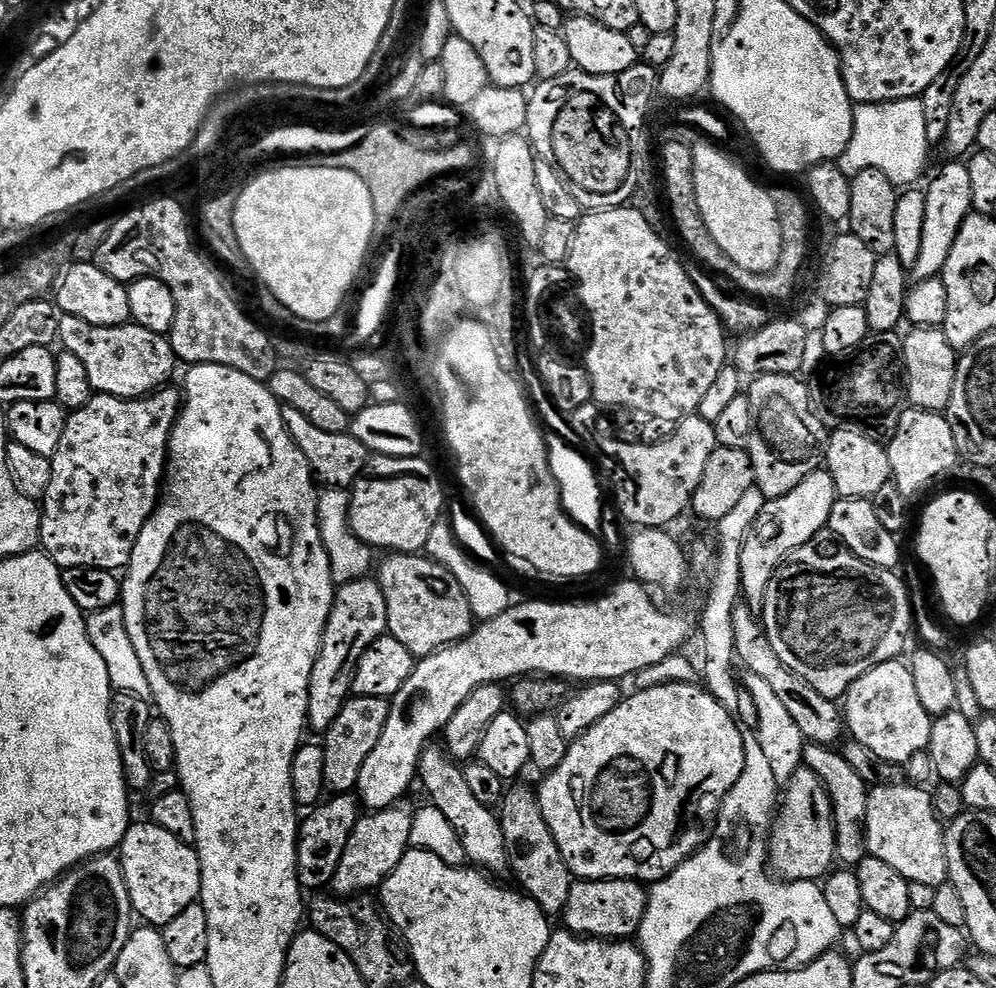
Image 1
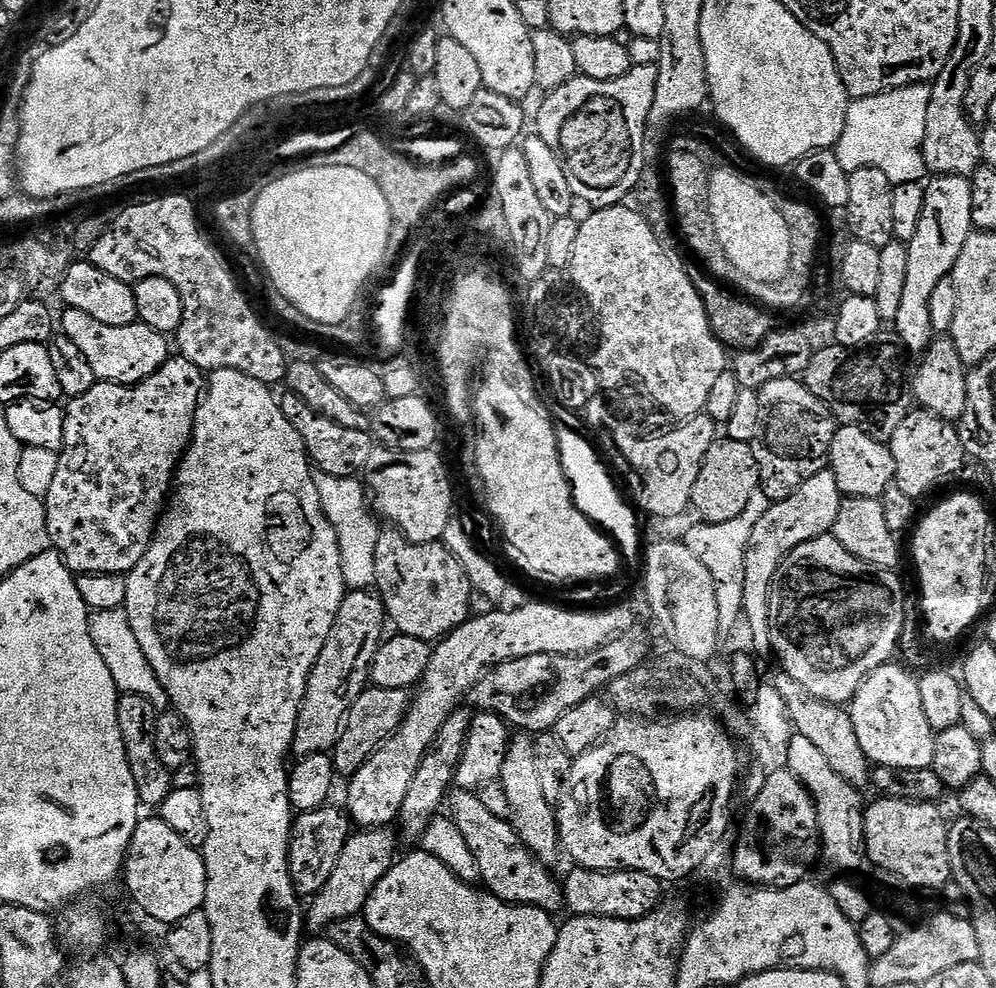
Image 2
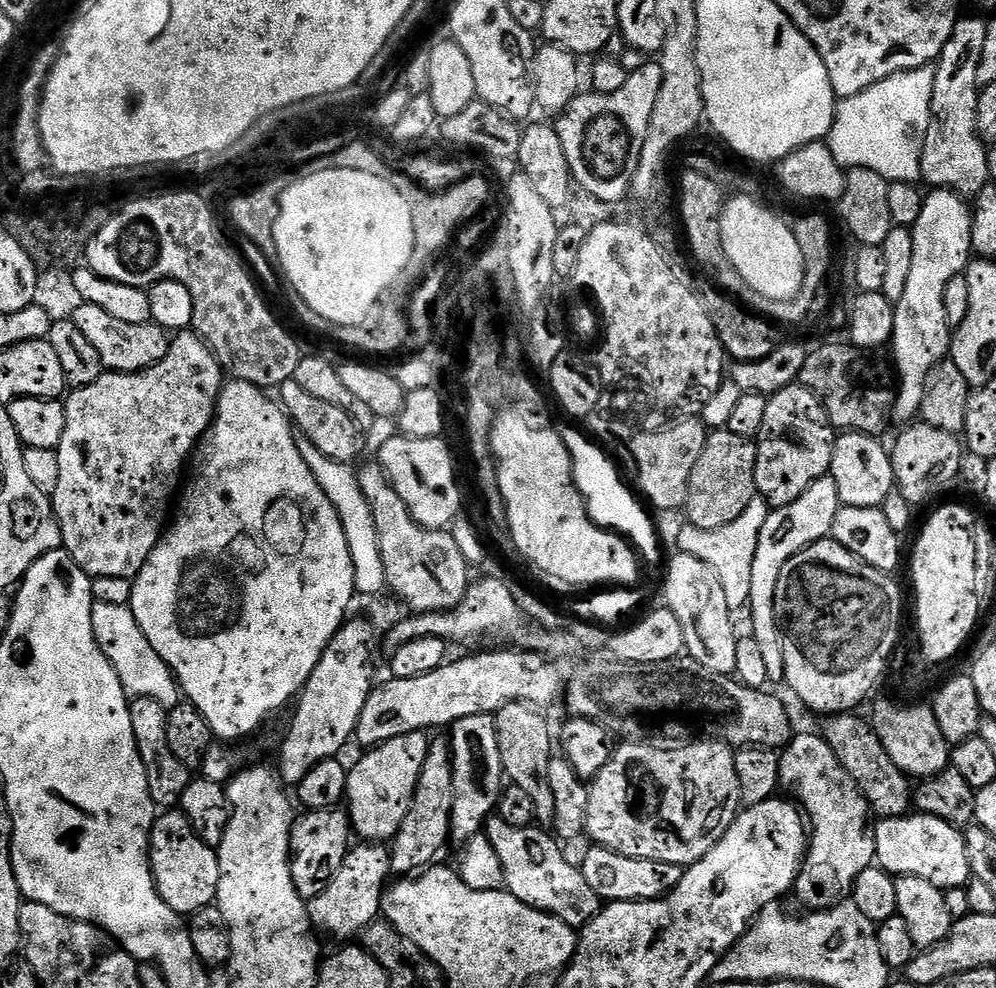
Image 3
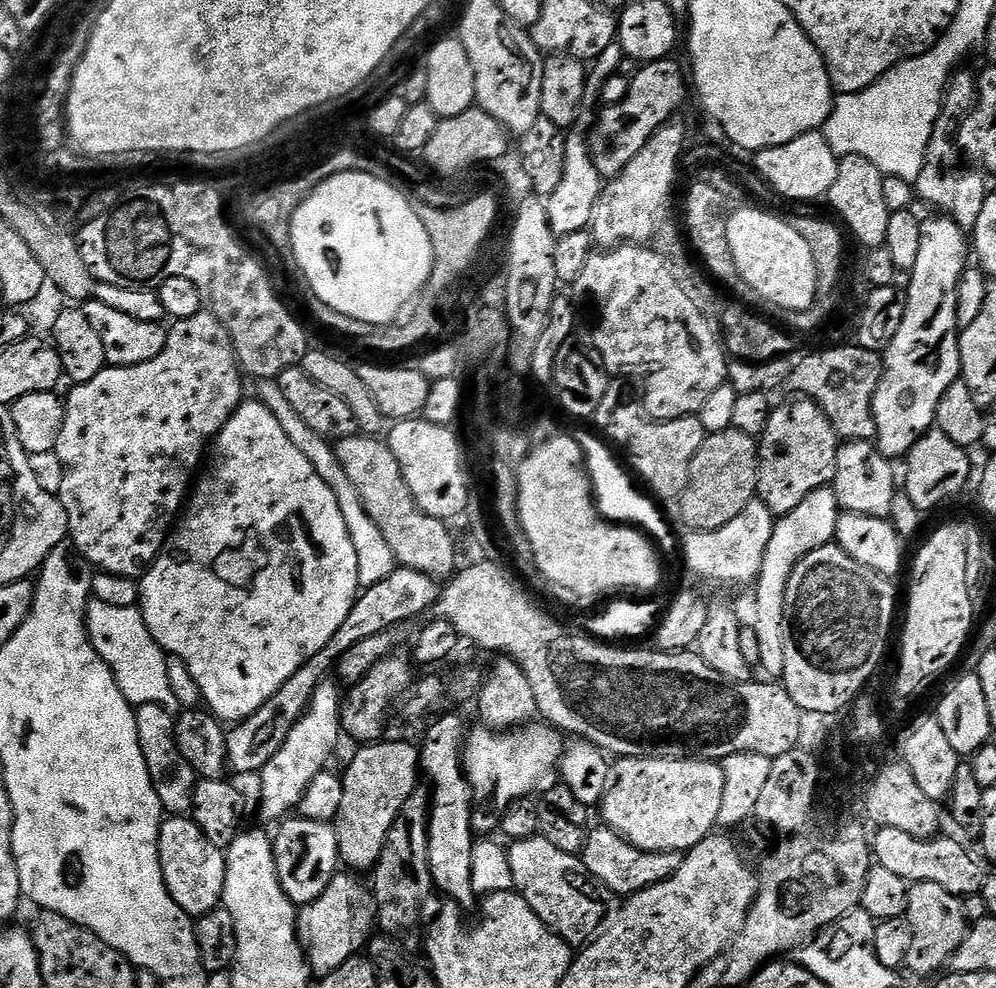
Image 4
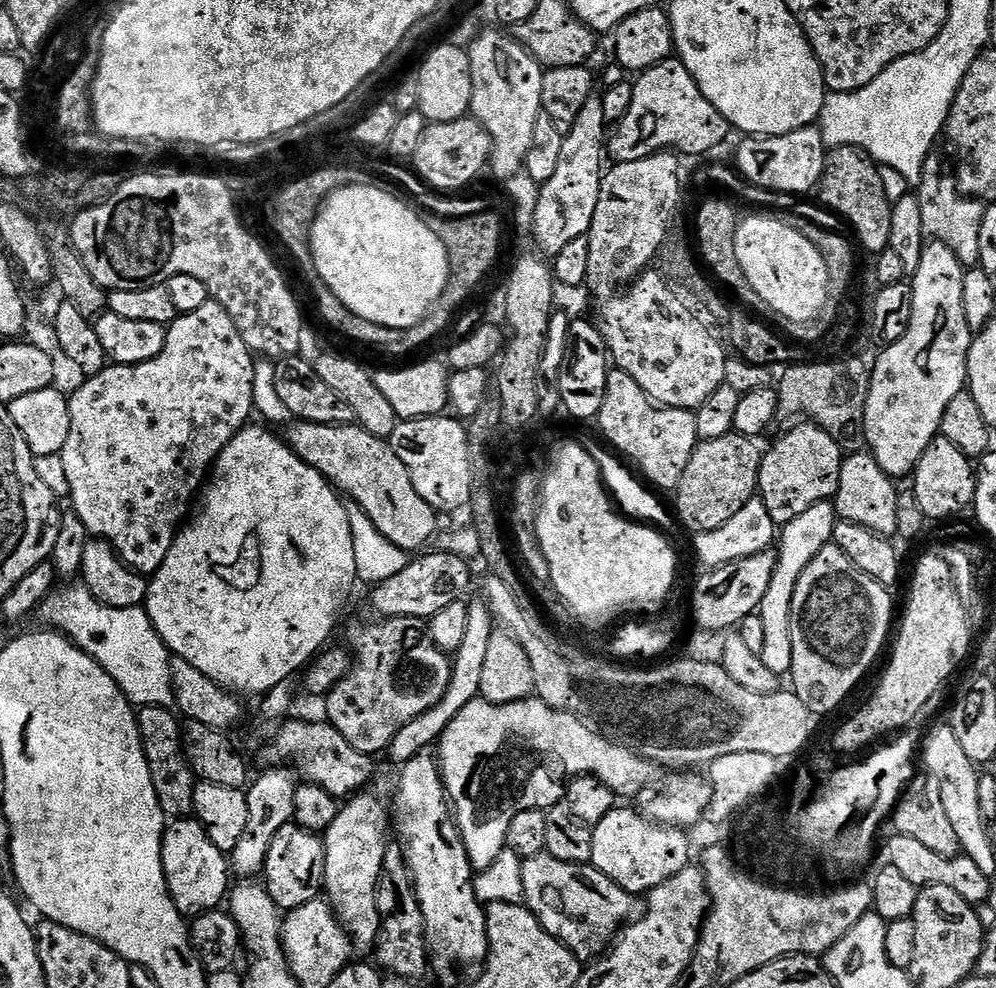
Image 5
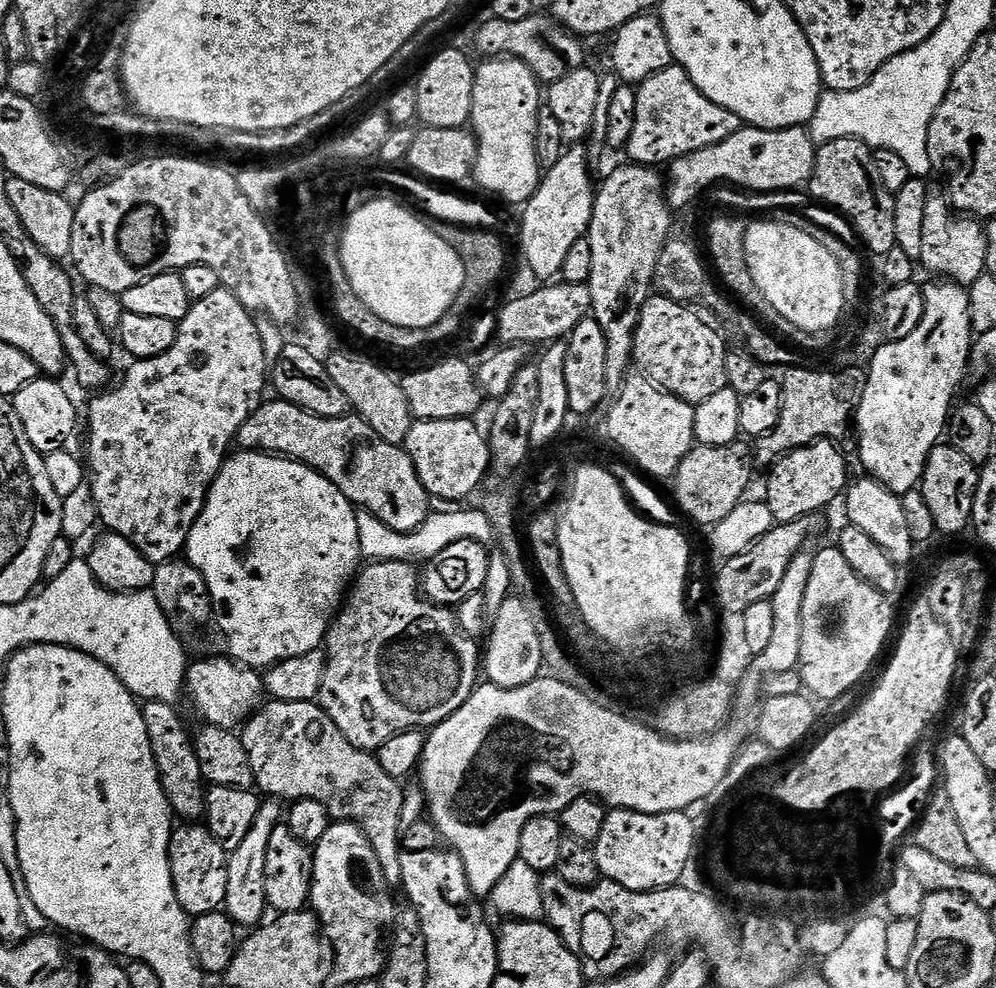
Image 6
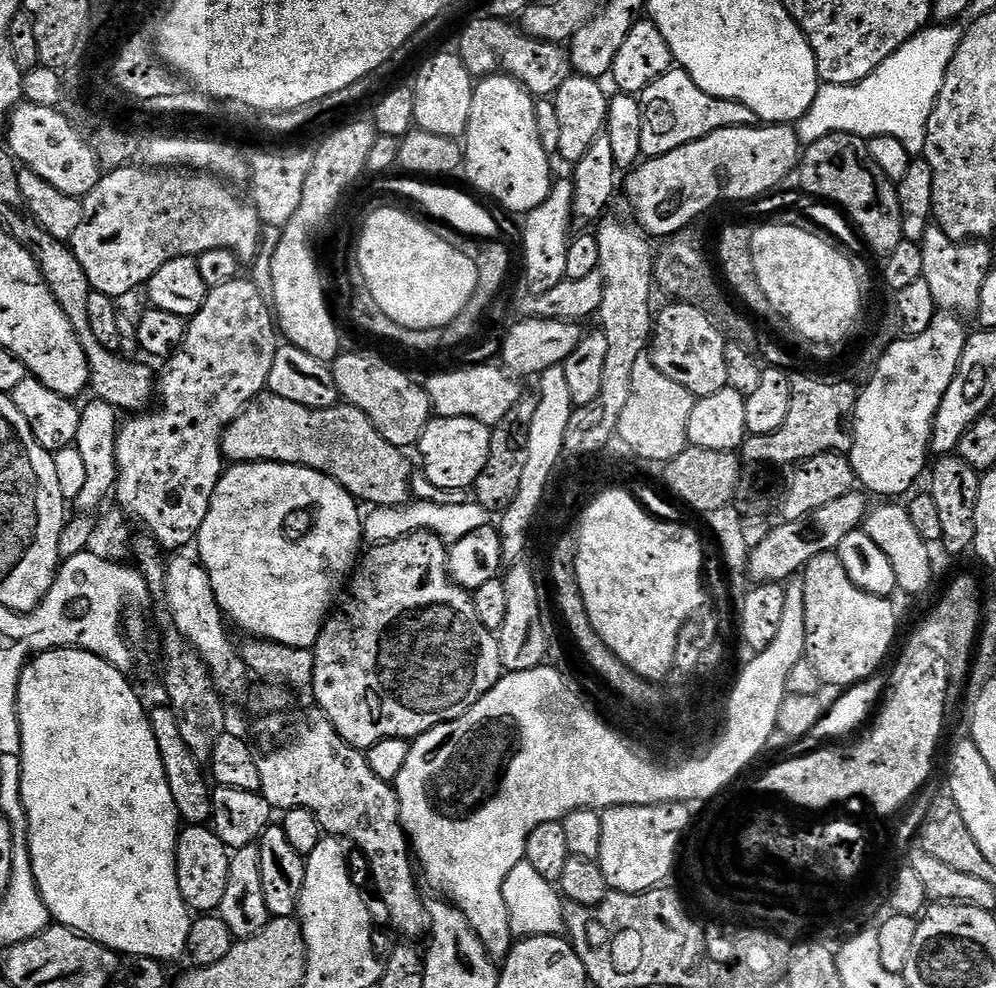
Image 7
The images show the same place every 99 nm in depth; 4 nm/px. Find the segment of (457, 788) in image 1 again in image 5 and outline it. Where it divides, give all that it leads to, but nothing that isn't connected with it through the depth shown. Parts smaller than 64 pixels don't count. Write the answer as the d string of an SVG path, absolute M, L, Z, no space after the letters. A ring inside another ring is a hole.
M547 854L524 861L522 890L524 907L530 909L540 925L556 940L561 940L581 962L603 956L633 915L633 893L622 890L622 886L606 878L606 874L591 864L558 862L558 858Z

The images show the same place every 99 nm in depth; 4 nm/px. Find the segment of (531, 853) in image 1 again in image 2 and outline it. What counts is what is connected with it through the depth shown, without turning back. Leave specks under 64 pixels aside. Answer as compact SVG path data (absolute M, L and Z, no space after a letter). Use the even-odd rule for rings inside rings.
M520 734L509 743L508 753L504 756L504 768L500 772L499 783L506 790L512 807L511 825L522 838L526 847L535 854L543 864L556 866L562 857L560 843L560 823L556 821L556 808L548 801L550 789L542 782L539 770L536 741L531 735Z

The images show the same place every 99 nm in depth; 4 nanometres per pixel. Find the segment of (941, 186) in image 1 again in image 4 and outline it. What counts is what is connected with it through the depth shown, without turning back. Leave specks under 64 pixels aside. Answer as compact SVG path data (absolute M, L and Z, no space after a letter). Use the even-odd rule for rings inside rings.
M936 214L933 217L933 220L925 219L921 223L922 239L918 245L918 262L914 265L912 277L906 285L902 326L898 326L898 334L894 334L894 338L882 353L884 373L878 382L876 392L872 395L872 413L876 427L874 443L880 453L889 458L907 457L908 451L916 445L918 438L925 436L935 425L936 410L938 402L942 400L942 394L946 394L948 387L961 379L956 298L958 282L970 264L970 240L965 229L959 228L949 216Z

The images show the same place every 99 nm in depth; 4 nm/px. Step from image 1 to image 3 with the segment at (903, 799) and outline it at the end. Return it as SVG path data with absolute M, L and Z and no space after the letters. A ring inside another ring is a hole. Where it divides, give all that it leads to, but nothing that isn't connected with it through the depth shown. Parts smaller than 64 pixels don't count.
M909 814L898 818L883 818L880 825L875 825L876 834L876 858L875 863L884 871L889 872L893 878L897 876L913 876L914 878L926 878L939 888L962 888L973 879L970 870L970 854L966 854L966 842L964 832L955 828L953 824L947 824L937 816L923 814Z

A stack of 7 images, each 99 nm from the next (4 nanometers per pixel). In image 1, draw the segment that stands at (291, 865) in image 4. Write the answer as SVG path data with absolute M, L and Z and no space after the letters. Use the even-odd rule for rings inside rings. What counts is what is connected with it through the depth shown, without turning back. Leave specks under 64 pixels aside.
M336 794L311 809L305 820L303 817L296 837L296 877L300 879L301 889L327 889L331 885L334 870L338 870L338 862L342 862L342 850L346 850L346 842L350 842L350 834L358 819L356 808L355 795Z

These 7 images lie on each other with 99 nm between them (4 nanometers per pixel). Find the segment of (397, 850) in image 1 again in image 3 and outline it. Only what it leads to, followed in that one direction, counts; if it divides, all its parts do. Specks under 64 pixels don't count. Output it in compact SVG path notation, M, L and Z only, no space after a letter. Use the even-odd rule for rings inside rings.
M360 842L349 847L342 866L330 878L326 890L307 901L312 927L321 937L352 942L381 915L382 901L392 871L392 853L383 843Z

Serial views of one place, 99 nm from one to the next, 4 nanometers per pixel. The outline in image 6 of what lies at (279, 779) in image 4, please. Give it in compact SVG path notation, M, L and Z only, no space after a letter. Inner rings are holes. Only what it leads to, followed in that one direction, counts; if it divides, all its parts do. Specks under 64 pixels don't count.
M275 798L263 801L258 810L258 816L254 818L254 826L246 838L242 838L242 846L234 850L228 857L228 869L226 870L226 898L223 911L227 912L238 926L252 924L256 926L265 919L264 912L268 908L266 898L266 845L270 843L270 834L274 834L276 827L282 822L282 804Z

